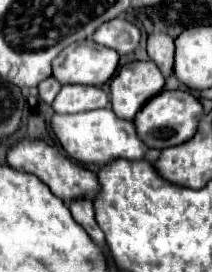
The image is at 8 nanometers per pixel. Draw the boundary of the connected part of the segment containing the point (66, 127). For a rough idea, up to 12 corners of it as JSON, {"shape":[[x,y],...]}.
{"shape":[[112,110],[54,114],[52,132],[82,164],[142,160],[134,124]]}

